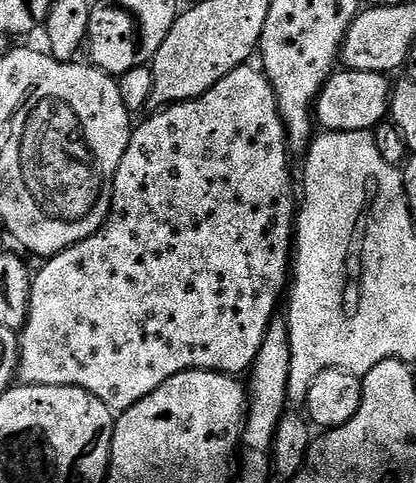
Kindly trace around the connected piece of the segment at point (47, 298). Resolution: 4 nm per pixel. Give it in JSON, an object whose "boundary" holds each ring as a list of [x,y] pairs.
{"boundary":[[[254,65],[237,67],[198,99],[175,103],[154,114],[158,115],[143,118],[143,123],[133,128],[120,169],[114,174],[112,205],[102,228],[58,255],[49,256],[36,271],[30,284],[30,312],[20,332],[17,378],[23,384],[79,387],[104,401],[115,413],[126,411],[160,389],[164,381],[185,371],[220,371],[235,377],[241,376],[241,371],[249,372],[260,345],[264,345],[264,333],[276,317],[278,298],[283,298],[292,271],[292,240],[296,235],[296,183],[290,180],[292,152],[286,142],[278,98],[265,74]]]}

